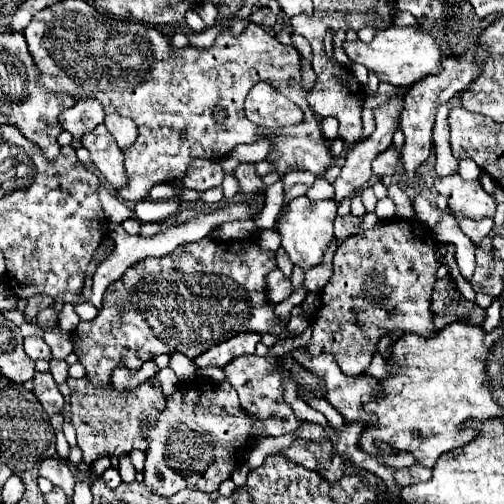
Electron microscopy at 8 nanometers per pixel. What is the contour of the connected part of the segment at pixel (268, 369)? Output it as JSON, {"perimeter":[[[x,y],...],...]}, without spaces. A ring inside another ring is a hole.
{"perimeter":[[[242,355],[242,357],[236,357],[234,361],[230,361],[226,367],[222,367],[226,381],[236,389],[236,393],[240,397],[242,409],[246,409],[248,413],[254,413],[258,417],[258,421],[264,421],[262,425],[266,425],[266,435],[270,435],[270,437],[278,437],[278,435],[296,431],[302,423],[300,419],[296,419],[294,411],[282,397],[282,391],[284,391],[282,379],[280,379],[280,371],[276,369],[274,361],[278,361],[278,357],[274,357],[274,355],[266,355],[266,357]]]}

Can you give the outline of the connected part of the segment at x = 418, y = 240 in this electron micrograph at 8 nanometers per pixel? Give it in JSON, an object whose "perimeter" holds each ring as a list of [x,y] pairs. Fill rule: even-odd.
{"perimeter":[[[392,219],[376,225],[370,231],[356,235],[354,239],[346,239],[344,243],[338,245],[334,253],[334,275],[320,291],[320,309],[310,319],[312,337],[304,347],[306,355],[314,357],[320,353],[332,353],[344,375],[358,377],[370,365],[372,349],[378,345],[378,339],[382,335],[400,329],[404,333],[418,333],[422,337],[426,335],[432,337],[436,329],[432,323],[430,297],[432,297],[432,287],[436,283],[438,267],[440,261],[436,257],[436,243],[432,231],[424,227],[422,235],[422,229],[406,219]]]}

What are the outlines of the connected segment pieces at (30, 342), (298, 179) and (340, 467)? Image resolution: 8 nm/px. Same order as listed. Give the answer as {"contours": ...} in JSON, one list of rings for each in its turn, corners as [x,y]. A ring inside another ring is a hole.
{"contours":[[[[26,337],[26,339],[24,339],[24,351],[26,351],[26,355],[32,357],[32,361],[38,361],[38,359],[50,361],[50,359],[52,359],[52,353],[50,353],[48,345],[44,343],[44,339]]],[[[290,171],[284,175],[284,189],[290,189],[290,185],[296,185],[296,183],[306,183],[306,185],[312,185],[318,177],[310,171]]],[[[336,453],[336,455],[332,457],[332,463],[330,463],[330,467],[326,469],[326,473],[322,473],[322,477],[326,477],[328,481],[338,481],[338,479],[344,475],[344,471],[346,471],[344,459]]]]}

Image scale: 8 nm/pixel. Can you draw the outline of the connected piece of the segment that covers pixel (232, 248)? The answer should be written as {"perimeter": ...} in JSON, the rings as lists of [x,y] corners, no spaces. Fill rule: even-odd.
{"perimeter":[[[204,237],[202,241],[180,245],[166,257],[146,257],[146,261],[132,265],[118,281],[114,281],[114,285],[106,289],[102,309],[96,319],[80,323],[72,333],[74,353],[86,369],[86,377],[90,377],[94,385],[112,389],[112,371],[116,367],[136,371],[144,361],[162,353],[180,351],[186,357],[198,357],[210,347],[246,331],[274,333],[280,335],[280,339],[290,337],[290,333],[282,329],[274,315],[274,307],[268,305],[264,295],[264,277],[274,267],[274,253],[264,253],[258,247],[256,237],[242,241],[214,241]]]}

